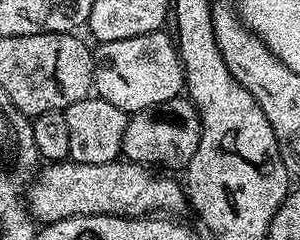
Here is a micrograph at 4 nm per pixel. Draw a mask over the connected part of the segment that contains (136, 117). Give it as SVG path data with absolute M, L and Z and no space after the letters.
M179 97L167 103L149 107L147 111L135 111L127 118L122 155L131 163L149 165L154 169L165 169L170 173L182 173L190 166L192 157L196 157L196 145L200 145L201 132L202 122L194 104L189 98Z

